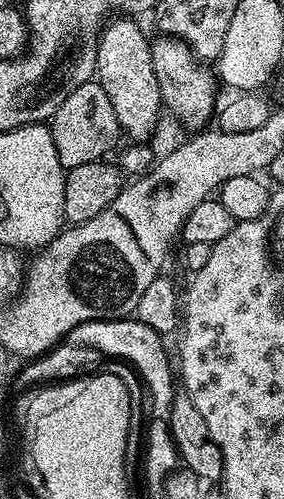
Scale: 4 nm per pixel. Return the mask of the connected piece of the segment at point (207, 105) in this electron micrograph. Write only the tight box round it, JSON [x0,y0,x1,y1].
[151,37,217,128]

